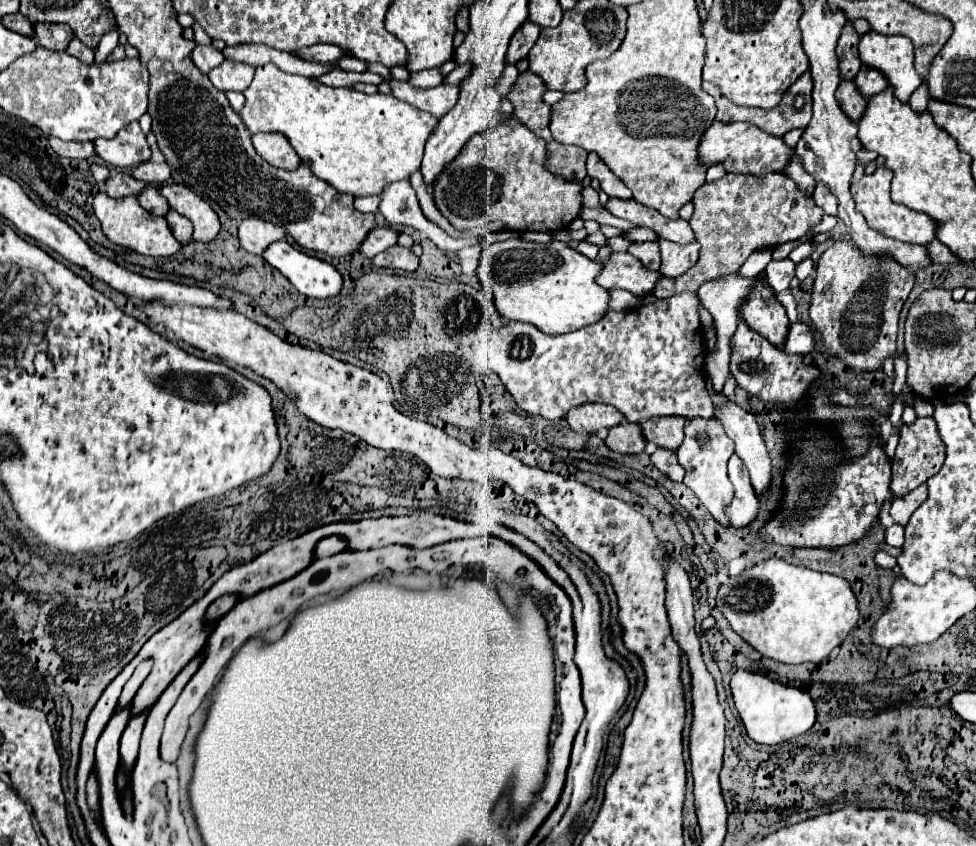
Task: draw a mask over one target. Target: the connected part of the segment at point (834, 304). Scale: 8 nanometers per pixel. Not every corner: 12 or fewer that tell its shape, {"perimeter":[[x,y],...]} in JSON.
{"perimeter":[[833,242],[817,262],[813,328],[829,354],[895,356],[915,272]]}

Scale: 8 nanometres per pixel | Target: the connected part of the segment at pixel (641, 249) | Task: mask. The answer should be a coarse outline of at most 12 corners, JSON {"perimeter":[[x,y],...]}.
{"perimeter":[[657,242],[627,248],[647,270],[661,266]]}

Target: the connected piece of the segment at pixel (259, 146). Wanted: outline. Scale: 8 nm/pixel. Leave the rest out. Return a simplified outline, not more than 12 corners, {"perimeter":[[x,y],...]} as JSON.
{"perimeter":[[255,134],[257,154],[281,170],[297,170],[299,158],[281,134]]}

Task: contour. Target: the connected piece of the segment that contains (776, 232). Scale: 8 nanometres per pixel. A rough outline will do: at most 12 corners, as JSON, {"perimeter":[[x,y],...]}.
{"perimeter":[[779,172],[725,174],[693,196],[699,260],[657,298],[697,292],[823,216]]}

